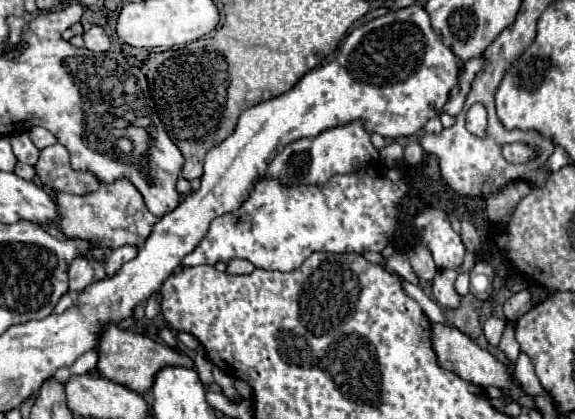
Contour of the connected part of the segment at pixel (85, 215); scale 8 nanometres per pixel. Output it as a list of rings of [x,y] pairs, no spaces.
[[[115,180],[113,184],[99,184],[99,190],[73,196],[67,192],[55,192],[55,204],[59,208],[59,228],[67,238],[95,240],[103,248],[119,248],[125,244],[135,244],[141,248],[149,238],[157,218],[147,210],[141,192],[127,180]]]

